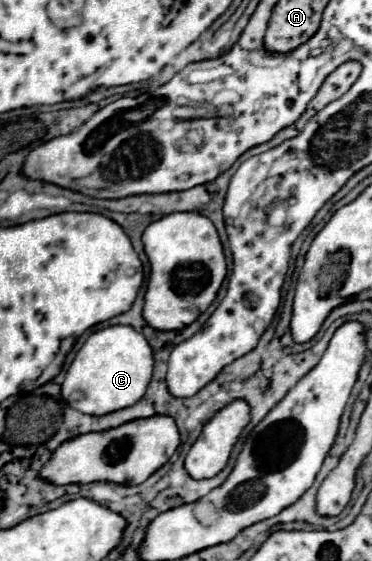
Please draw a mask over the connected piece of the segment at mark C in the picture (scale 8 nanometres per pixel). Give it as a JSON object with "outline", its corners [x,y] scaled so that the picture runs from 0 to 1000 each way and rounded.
{"outline":[[[288,581],[239,595],[223,620],[207,627],[164,684],[164,706],[180,724],[223,738],[277,742],[374,717],[406,681],[406,667],[411,627],[390,599],[352,581]]]}

